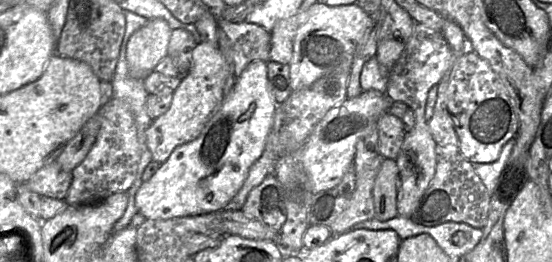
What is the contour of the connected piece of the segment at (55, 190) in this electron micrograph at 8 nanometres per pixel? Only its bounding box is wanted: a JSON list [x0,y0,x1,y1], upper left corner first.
[26,162,72,200]

